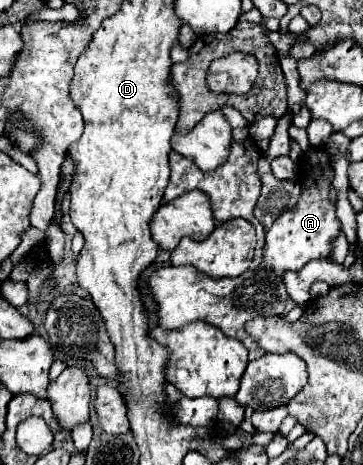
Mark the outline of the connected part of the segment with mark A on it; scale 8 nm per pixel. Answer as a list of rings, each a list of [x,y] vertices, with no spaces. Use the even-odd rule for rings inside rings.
[[[310,146],[310,150],[298,162],[298,182],[302,186],[298,202],[292,208],[288,208],[266,232],[264,262],[268,262],[274,268],[274,272],[278,272],[278,276],[282,276],[286,270],[300,270],[310,260],[330,256],[332,240],[342,232],[342,224],[330,202],[332,178],[334,168],[330,166],[328,150]]]

